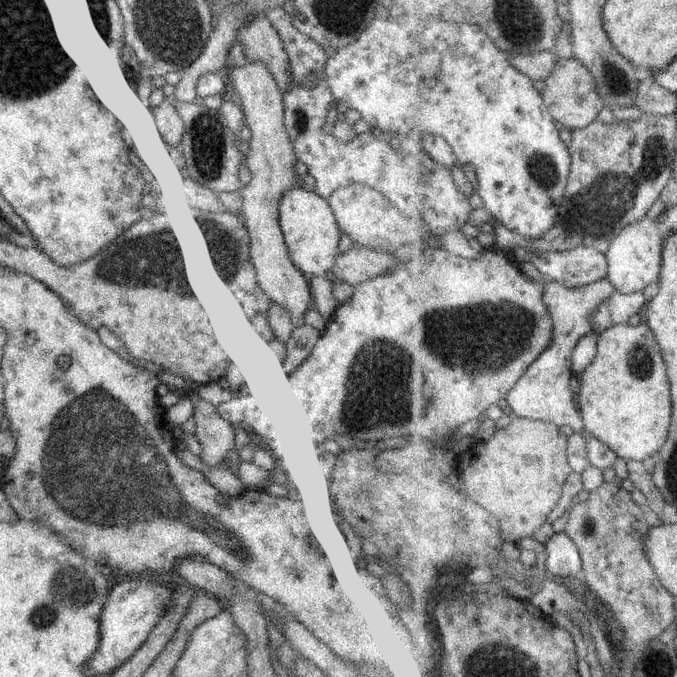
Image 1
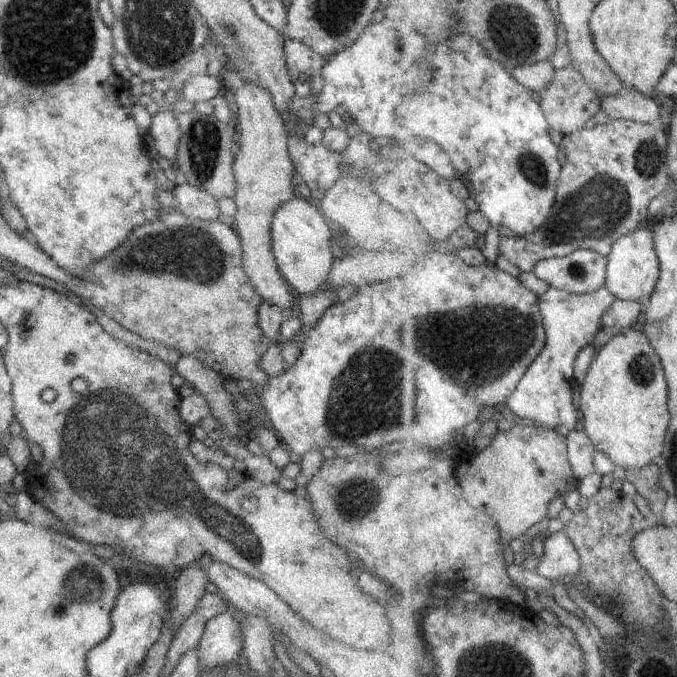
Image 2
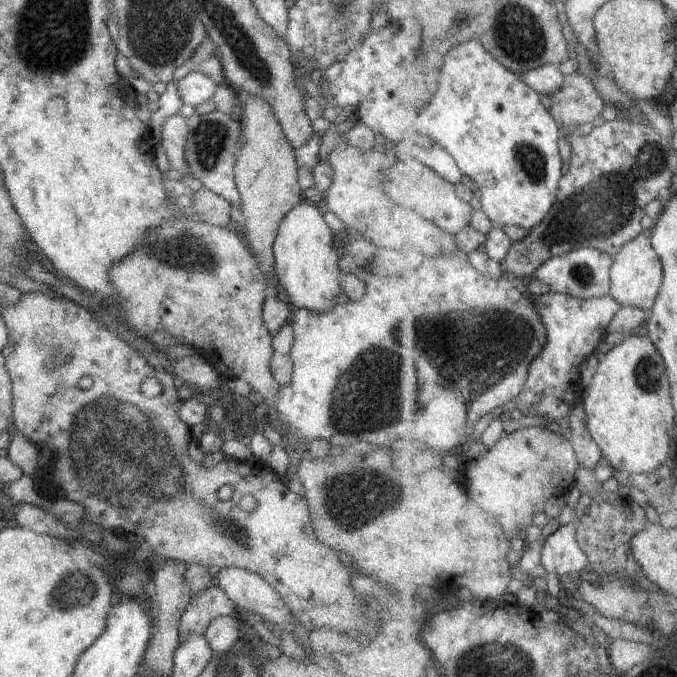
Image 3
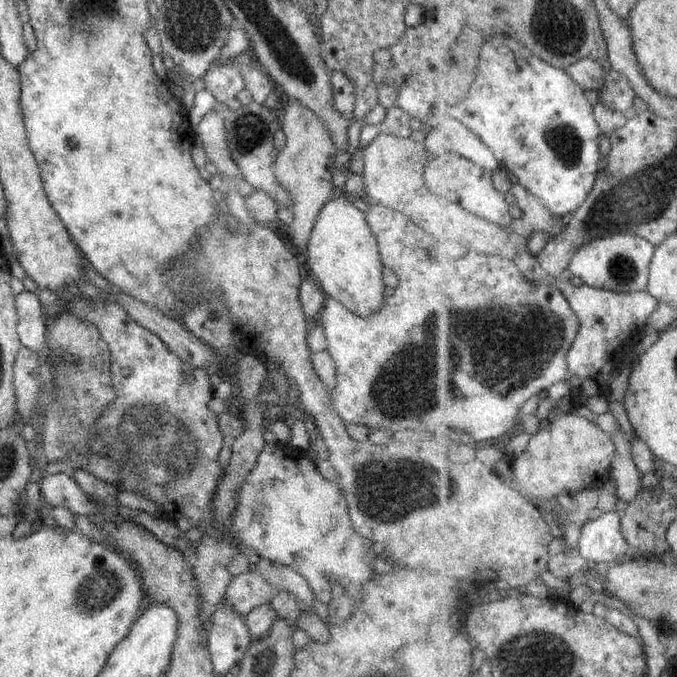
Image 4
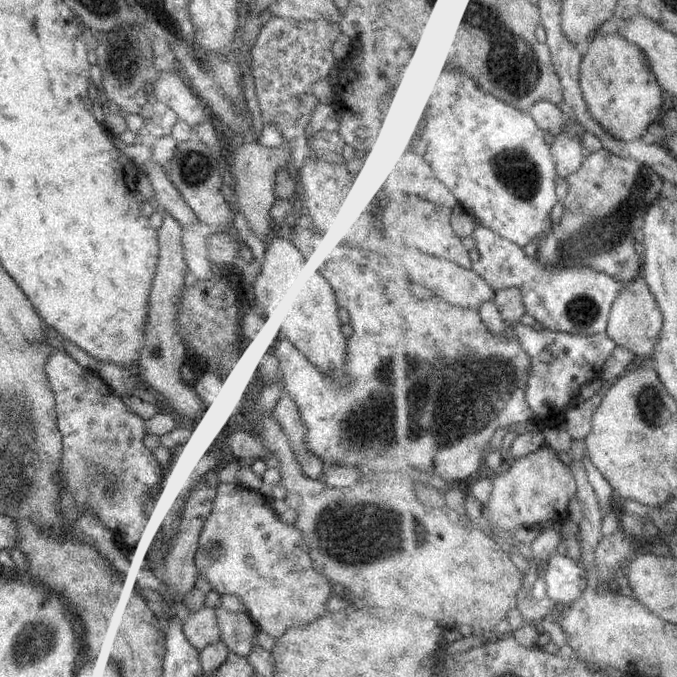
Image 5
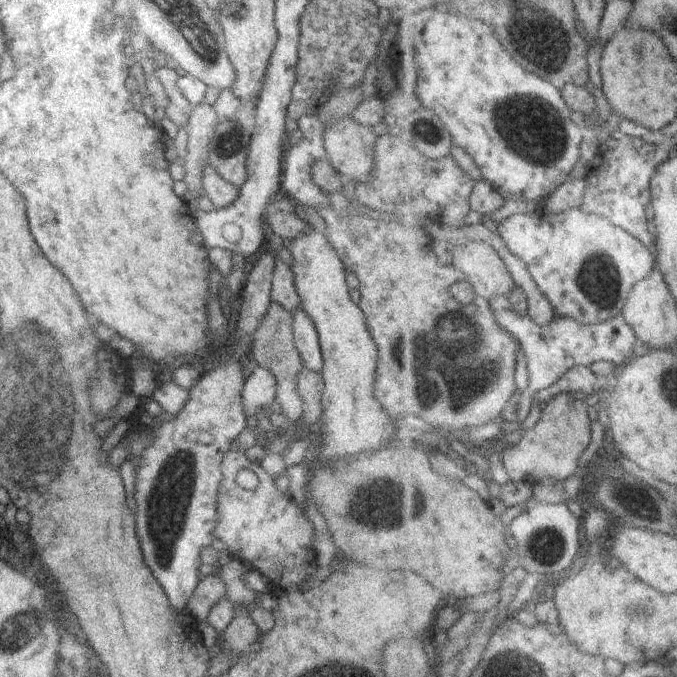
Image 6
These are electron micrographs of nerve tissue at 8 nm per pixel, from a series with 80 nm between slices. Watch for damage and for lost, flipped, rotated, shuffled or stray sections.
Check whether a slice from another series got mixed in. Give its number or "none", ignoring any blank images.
none

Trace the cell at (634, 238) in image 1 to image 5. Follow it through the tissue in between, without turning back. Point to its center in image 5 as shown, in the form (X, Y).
(637, 323)

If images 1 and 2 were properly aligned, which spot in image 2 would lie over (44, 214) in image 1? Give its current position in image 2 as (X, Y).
(50, 211)

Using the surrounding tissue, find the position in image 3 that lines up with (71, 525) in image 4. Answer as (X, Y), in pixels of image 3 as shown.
(35, 532)

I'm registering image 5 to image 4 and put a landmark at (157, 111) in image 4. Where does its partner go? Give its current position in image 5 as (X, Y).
(93, 149)

